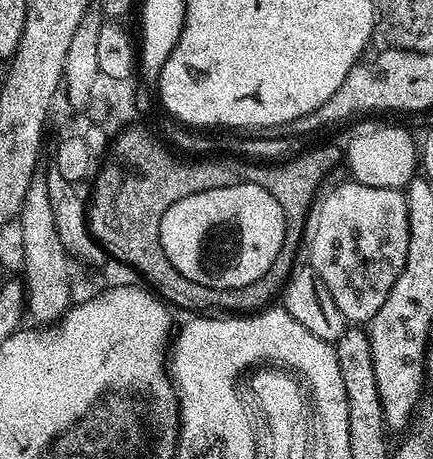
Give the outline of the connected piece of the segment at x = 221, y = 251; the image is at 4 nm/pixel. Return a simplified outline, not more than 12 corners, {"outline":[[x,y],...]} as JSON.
{"outline":[[257,185],[168,207],[164,249],[194,283],[237,289],[284,252]]}

